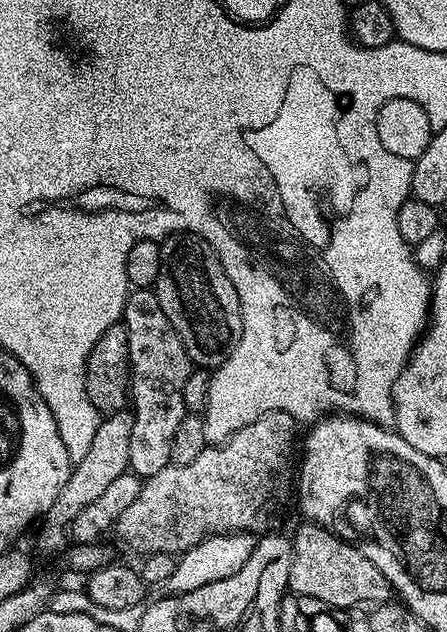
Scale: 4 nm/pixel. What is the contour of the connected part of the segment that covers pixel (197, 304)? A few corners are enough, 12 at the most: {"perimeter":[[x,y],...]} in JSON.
{"perimeter":[[196,233],[160,242],[155,292],[194,366],[235,351],[241,300]]}

